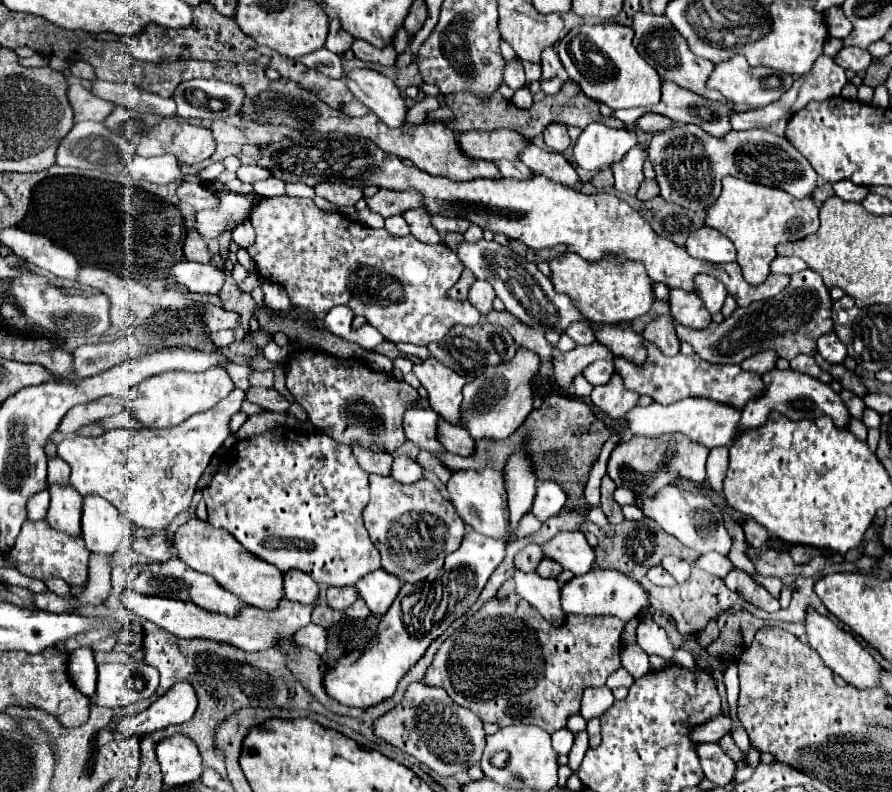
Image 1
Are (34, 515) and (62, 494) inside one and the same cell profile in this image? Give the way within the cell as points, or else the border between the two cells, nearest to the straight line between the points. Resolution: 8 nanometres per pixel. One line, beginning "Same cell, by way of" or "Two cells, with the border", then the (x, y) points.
Two cells, with the border (45, 520), (45, 517), (49, 512), (50, 505), (50, 495), (47, 490)

